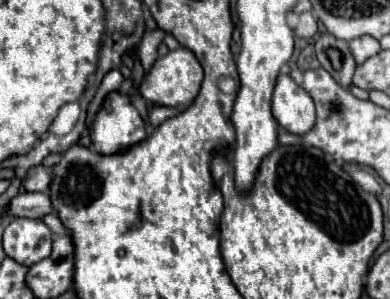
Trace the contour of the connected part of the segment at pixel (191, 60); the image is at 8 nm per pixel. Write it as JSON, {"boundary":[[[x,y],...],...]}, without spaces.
{"boundary":[[[181,46],[177,50],[171,50],[167,56],[161,56],[155,60],[153,68],[149,72],[145,72],[145,76],[143,76],[139,94],[141,94],[141,98],[145,98],[147,104],[153,104],[153,106],[169,106],[169,108],[181,106],[183,108],[195,100],[201,80],[203,80],[201,64],[197,62],[197,58],[191,50]]]}

